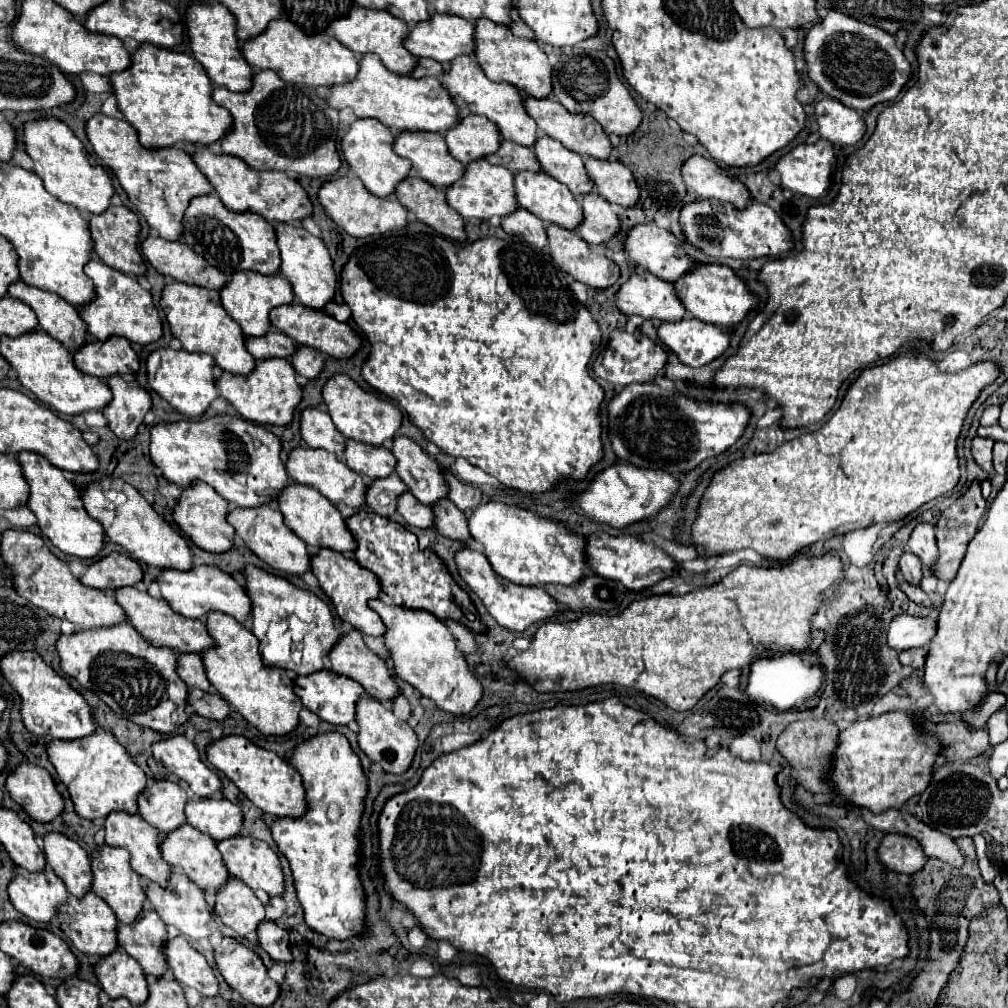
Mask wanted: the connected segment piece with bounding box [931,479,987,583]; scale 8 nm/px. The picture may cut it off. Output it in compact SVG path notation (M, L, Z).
M975 479L975 481L971 483L971 487L969 487L953 505L949 505L949 507L941 513L941 517L939 517L937 525L935 525L935 537L937 537L939 557L935 559L935 563L933 563L933 567L931 567L931 575L933 575L935 579L945 581L945 583L951 583L951 579L957 575L959 563L963 561L963 555L965 555L965 551L967 551L967 545L969 545L969 541L973 539L973 535L975 535L975 531L977 531L977 527L979 527L979 521L981 521L985 509L987 509L987 501L985 501L983 495L981 495L981 483Z

